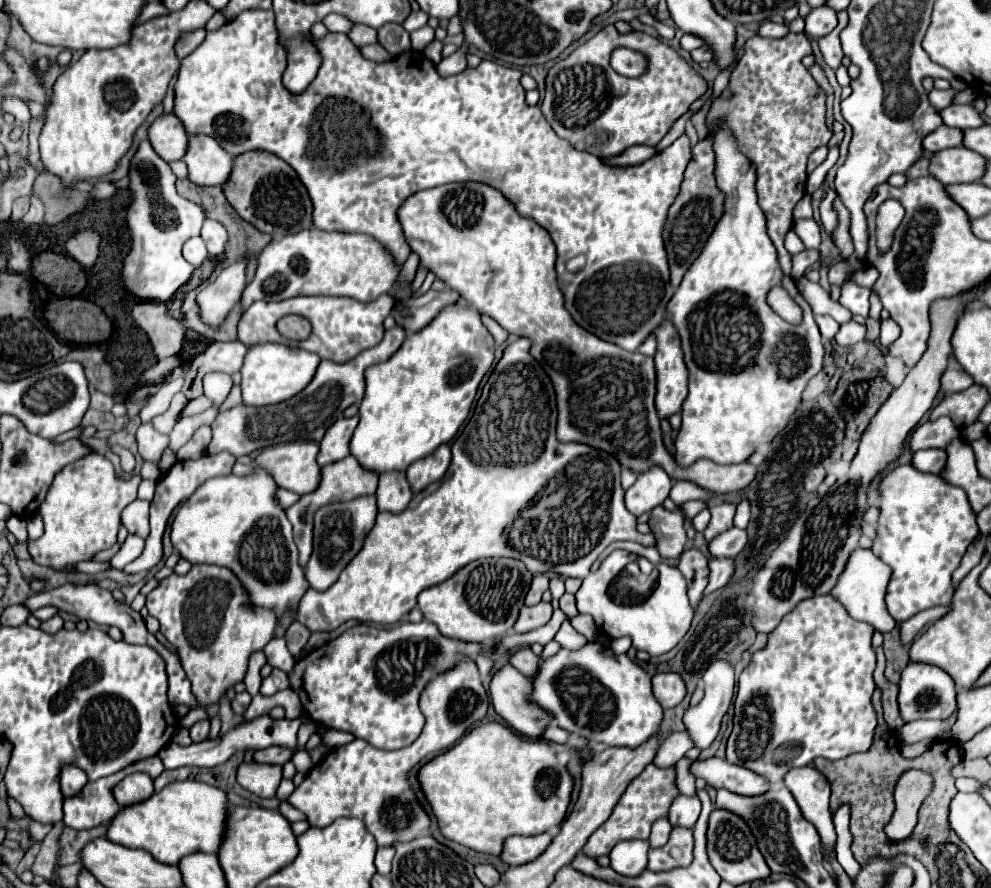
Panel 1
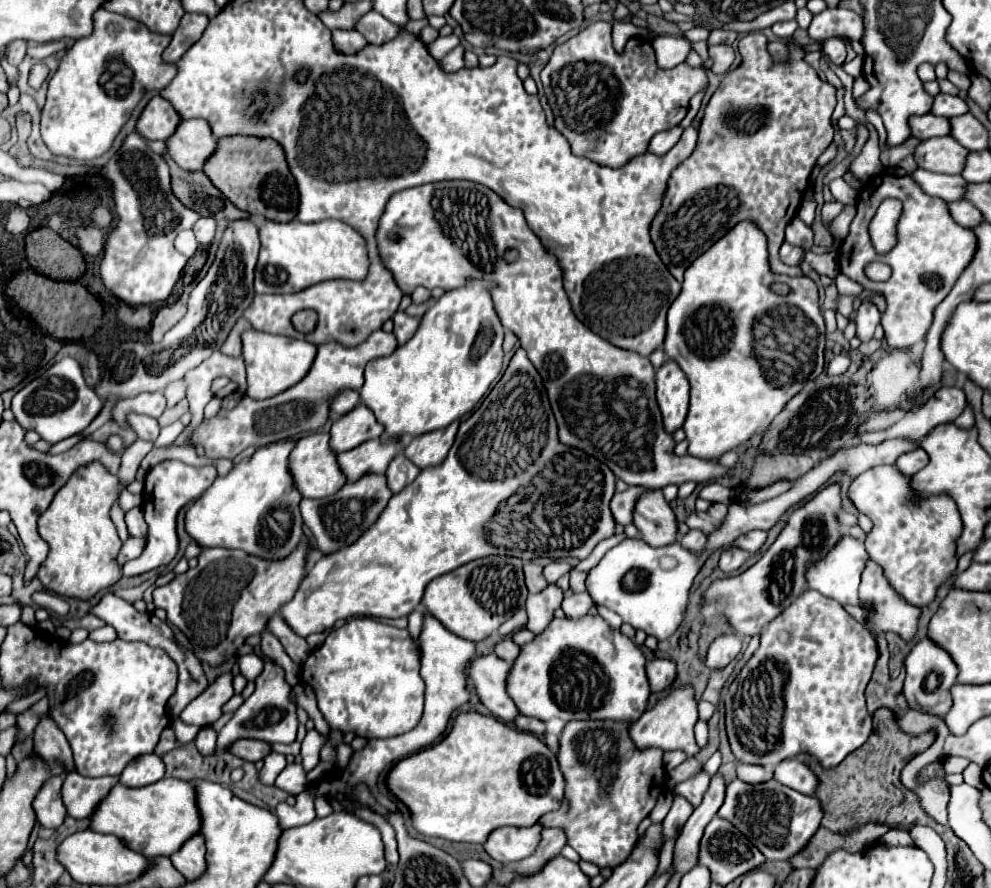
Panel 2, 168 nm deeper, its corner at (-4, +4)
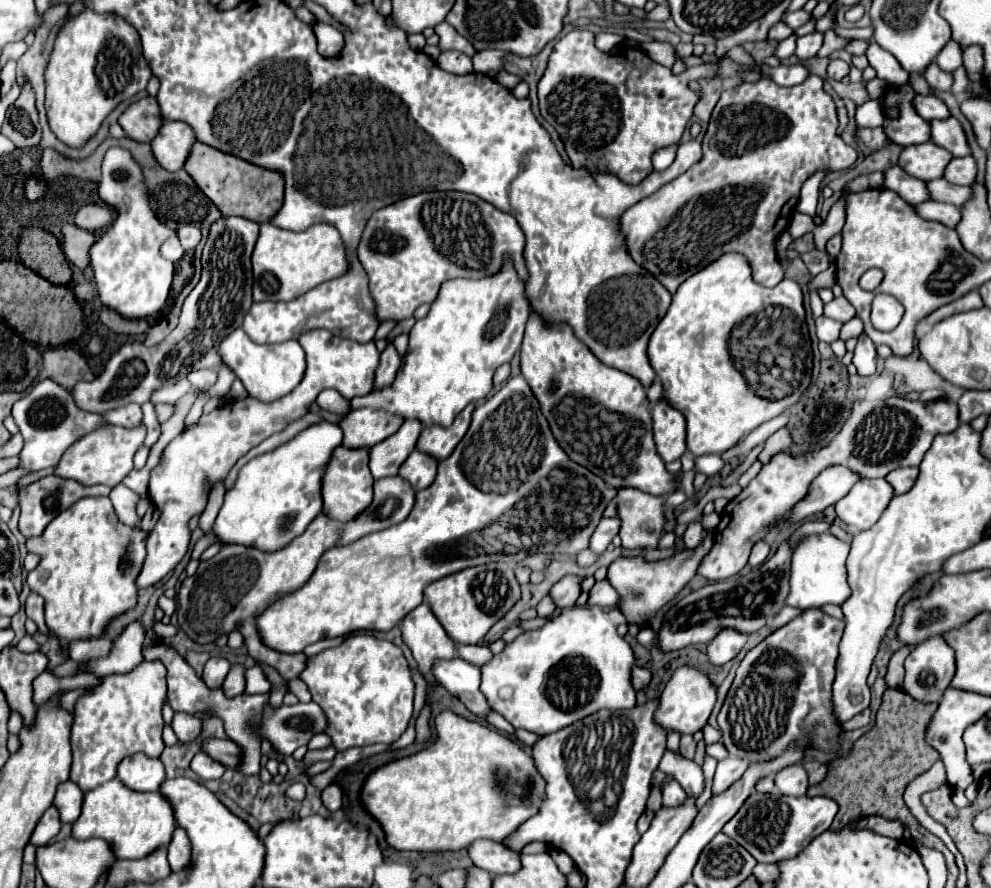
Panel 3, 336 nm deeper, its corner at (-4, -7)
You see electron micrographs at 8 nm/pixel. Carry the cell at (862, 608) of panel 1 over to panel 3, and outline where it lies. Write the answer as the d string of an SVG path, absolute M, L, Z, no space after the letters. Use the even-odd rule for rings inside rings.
M831 533L803 537L791 555L791 571L789 571L791 591L785 599L787 601L785 605L799 607L799 609L821 607L827 603L841 605L851 591L847 587L847 569L845 569L847 551L849 551L849 545L845 541L839 541Z

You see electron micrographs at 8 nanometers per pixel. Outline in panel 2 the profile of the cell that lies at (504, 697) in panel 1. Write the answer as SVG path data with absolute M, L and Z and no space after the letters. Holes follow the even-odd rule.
M489 654L473 660L469 668L469 678L473 680L473 686L481 702L491 710L491 714L505 720L507 724L513 724L515 718L521 716L521 712L507 692L509 672L511 672L509 662Z

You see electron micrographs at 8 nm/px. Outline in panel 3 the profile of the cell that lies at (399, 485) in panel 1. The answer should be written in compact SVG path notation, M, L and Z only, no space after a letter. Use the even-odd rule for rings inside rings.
M415 449L407 457L407 461L399 467L399 475L407 479L415 487L415 491L421 491L433 483L437 475L437 465L439 465L439 459Z

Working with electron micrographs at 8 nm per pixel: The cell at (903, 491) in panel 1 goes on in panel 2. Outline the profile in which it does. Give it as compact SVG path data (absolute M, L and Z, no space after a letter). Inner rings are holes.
M895 464L875 466L857 476L849 488L853 504L871 518L873 528L865 538L865 548L873 562L883 568L891 588L911 606L927 606L937 590L957 568L957 540L963 522L955 500L947 494L923 496L911 488L911 476L905 476Z

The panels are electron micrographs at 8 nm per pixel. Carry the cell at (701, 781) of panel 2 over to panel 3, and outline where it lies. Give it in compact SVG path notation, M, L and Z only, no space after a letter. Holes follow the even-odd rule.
M665 749L663 757L659 761L659 769L663 773L671 775L677 783L681 783L681 787L685 789L687 795L695 795L695 797L701 795L701 791L703 791L703 771L695 761L685 759L681 753Z

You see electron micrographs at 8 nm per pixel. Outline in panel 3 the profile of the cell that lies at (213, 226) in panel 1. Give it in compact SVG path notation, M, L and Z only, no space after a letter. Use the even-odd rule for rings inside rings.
M183 225L177 229L177 237L181 241L181 247L185 251L191 251L197 247L197 243L201 241L201 231L195 225Z

